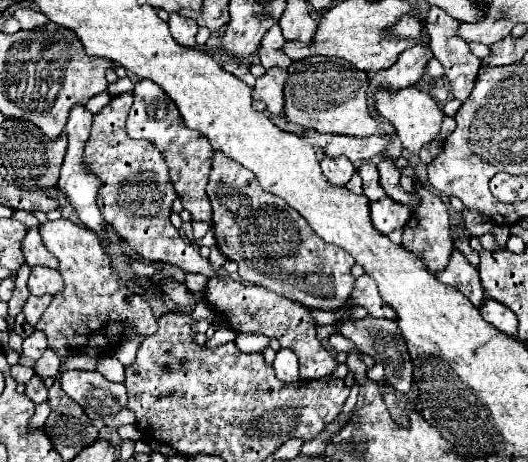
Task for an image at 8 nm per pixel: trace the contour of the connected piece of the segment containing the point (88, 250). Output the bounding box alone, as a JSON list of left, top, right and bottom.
[35,219,157,357]

